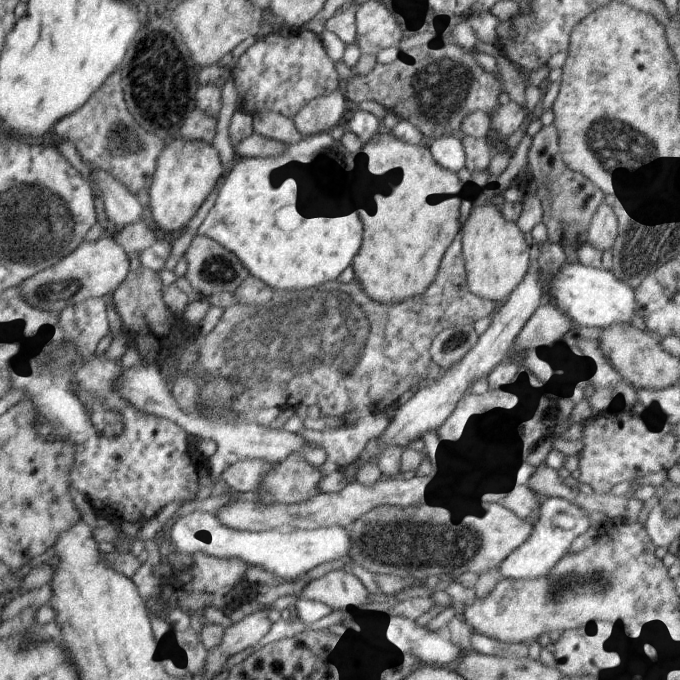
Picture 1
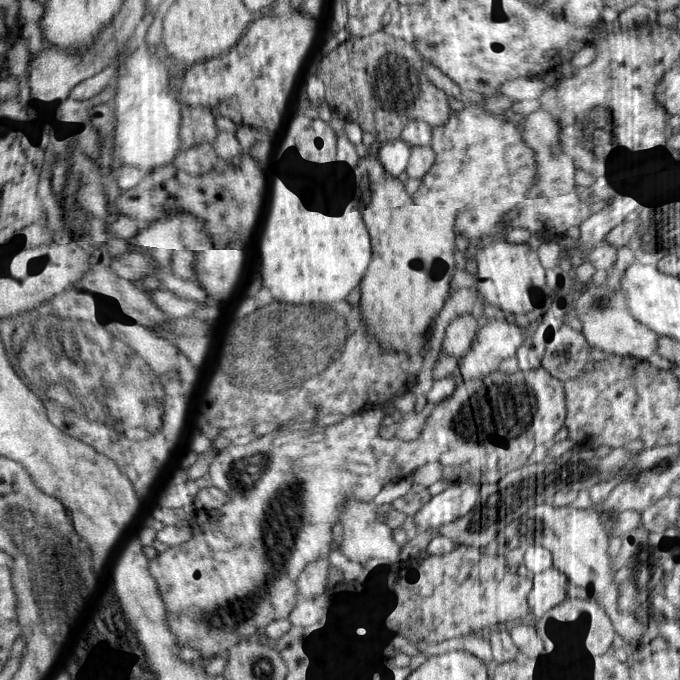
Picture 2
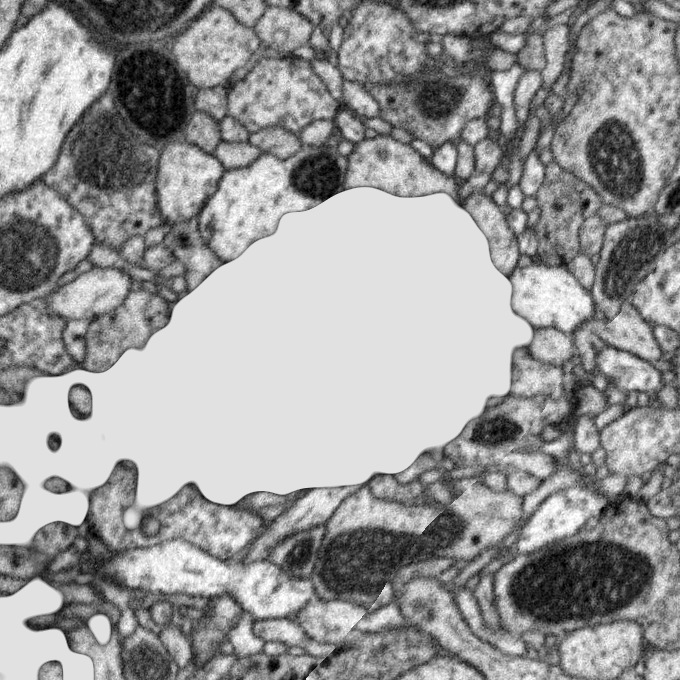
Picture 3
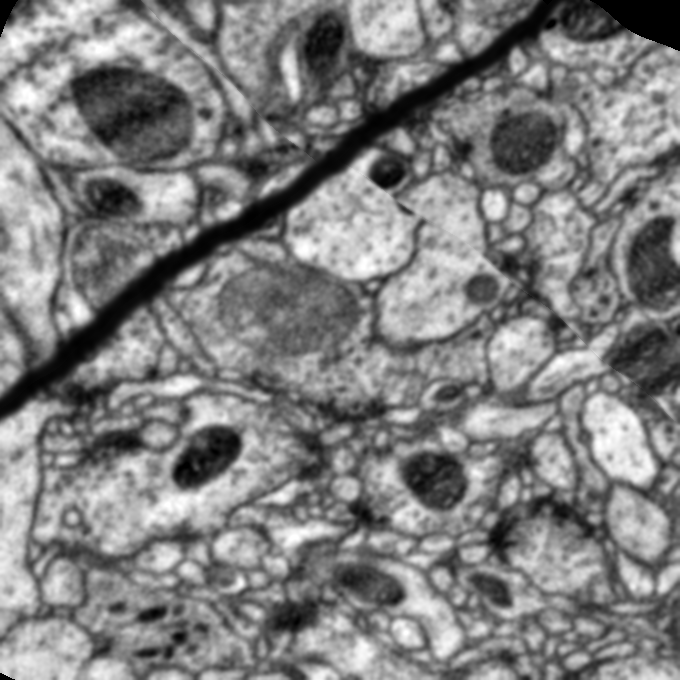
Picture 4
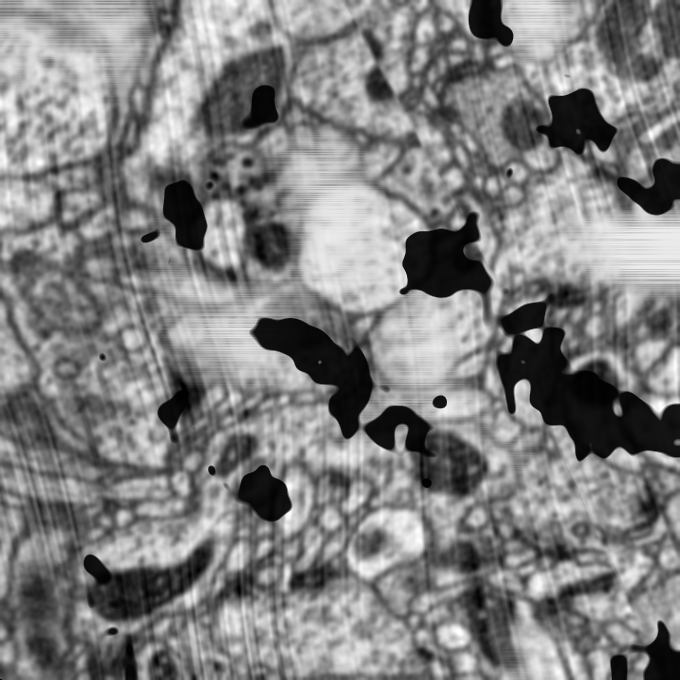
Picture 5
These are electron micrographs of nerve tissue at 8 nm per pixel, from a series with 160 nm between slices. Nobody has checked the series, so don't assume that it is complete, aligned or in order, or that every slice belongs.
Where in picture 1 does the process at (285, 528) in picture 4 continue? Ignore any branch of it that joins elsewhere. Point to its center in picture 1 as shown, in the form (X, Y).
(289, 554)

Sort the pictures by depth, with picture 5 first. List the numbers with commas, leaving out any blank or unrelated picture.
5, 2, 4, 1, 3

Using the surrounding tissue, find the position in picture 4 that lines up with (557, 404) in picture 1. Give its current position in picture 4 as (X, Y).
(511, 498)

